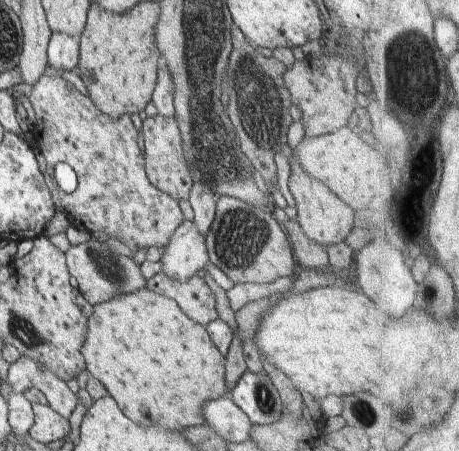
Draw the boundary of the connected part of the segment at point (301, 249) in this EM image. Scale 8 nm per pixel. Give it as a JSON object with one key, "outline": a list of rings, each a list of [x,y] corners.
{"outline":[[[289,218],[284,225],[290,235],[293,257],[303,268],[319,270],[329,266],[327,248],[313,242],[302,232],[297,219]]]}

